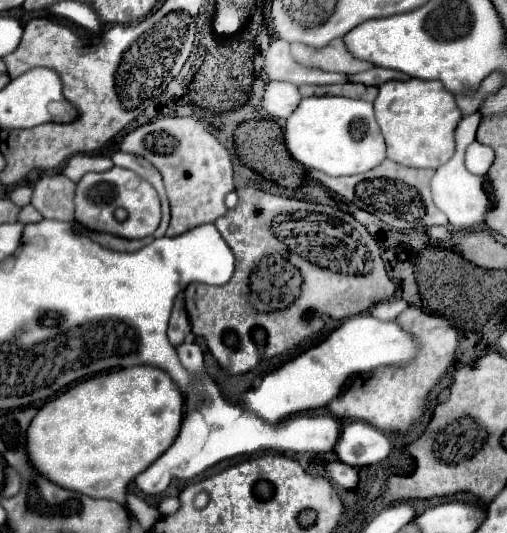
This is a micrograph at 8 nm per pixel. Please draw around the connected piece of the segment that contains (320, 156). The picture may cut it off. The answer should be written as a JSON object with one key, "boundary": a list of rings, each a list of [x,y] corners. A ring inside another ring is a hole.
{"boundary":[[[313,96],[303,98],[297,110],[285,120],[283,124],[283,138],[289,154],[303,164],[305,170],[321,170],[327,176],[351,176],[367,172],[369,168],[375,168],[385,160],[385,142],[379,130],[379,124],[375,120],[373,104],[363,100],[351,100],[351,98],[339,98],[339,96]]]}

